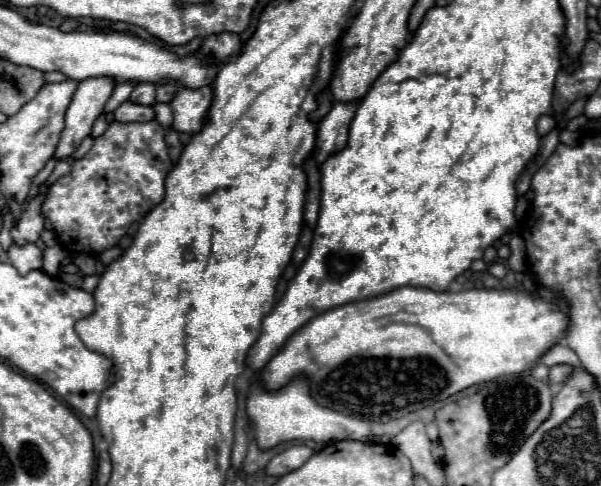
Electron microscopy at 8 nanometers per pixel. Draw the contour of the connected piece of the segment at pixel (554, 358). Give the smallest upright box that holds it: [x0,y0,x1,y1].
[542,345,580,367]

